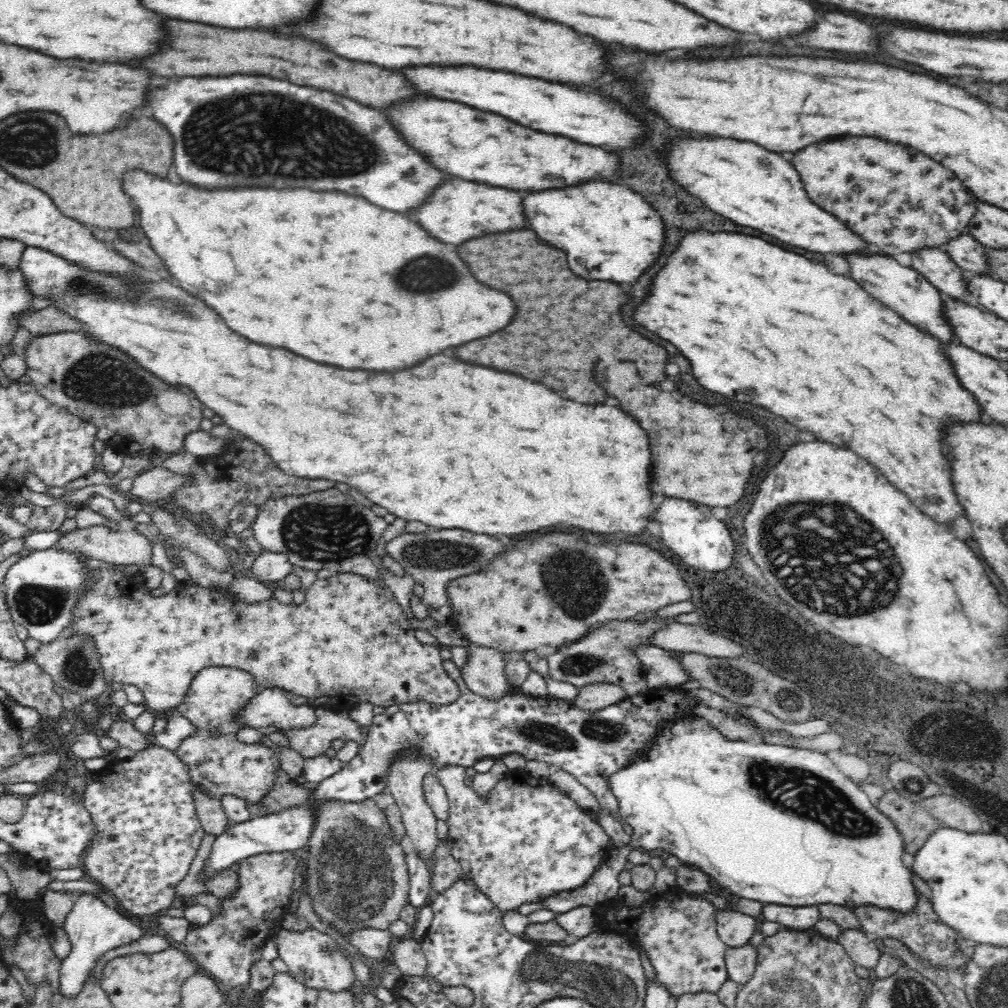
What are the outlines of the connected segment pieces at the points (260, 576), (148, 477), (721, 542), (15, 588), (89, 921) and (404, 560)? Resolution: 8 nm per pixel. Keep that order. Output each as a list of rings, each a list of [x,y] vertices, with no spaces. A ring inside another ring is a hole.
[[[263,548],[254,556],[250,574],[260,582],[273,583],[282,581],[291,569],[286,556]]]
[[[154,463],[134,477],[130,494],[142,498],[146,503],[154,502],[168,497],[178,483],[176,475]]]
[[[664,498],[652,514],[652,520],[658,524],[660,538],[664,546],[672,548],[676,556],[680,556],[690,566],[702,568],[728,568],[732,560],[732,538],[726,526],[712,516],[708,506],[700,506],[682,498]]]
[[[56,549],[34,551],[12,564],[4,576],[2,600],[13,624],[24,626],[29,636],[40,643],[51,642],[61,635],[69,624],[74,593],[81,584],[80,568],[86,564],[86,558]]]
[[[80,892],[73,898],[74,904],[65,918],[64,926],[73,946],[62,968],[63,992],[68,993],[76,992],[80,988],[81,978],[95,966],[95,961],[107,950],[126,944],[126,942],[132,942],[144,933],[140,926],[122,916],[116,909],[108,907],[104,900],[96,896],[96,892]]]
[[[442,528],[438,531],[426,529],[426,532],[404,531],[400,536],[386,542],[385,554],[402,566],[405,576],[410,574],[414,583],[424,588],[422,602],[432,608],[440,608],[448,604],[445,585],[450,580],[464,573],[476,572],[478,565],[488,560],[497,549],[503,548],[498,539],[486,534],[474,534],[460,528]]]

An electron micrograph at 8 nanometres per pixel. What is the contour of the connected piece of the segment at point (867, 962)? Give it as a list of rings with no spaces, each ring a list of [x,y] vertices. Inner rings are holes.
[[[845,925],[840,929],[836,941],[845,948],[856,966],[864,966],[868,969],[876,966],[880,951],[874,943],[874,937],[861,927]]]

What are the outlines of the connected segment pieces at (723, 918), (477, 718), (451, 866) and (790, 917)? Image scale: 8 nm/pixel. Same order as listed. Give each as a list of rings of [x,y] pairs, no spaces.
[[[715,908],[716,930],[727,946],[742,946],[757,930],[754,917],[735,909]]]
[[[452,658],[444,661],[443,667],[450,678],[459,685],[460,698],[448,706],[414,703],[385,708],[382,714],[374,716],[372,725],[364,731],[364,744],[359,746],[356,756],[344,762],[338,772],[318,782],[320,795],[335,797],[338,800],[362,800],[365,797],[387,792],[391,768],[394,764],[402,762],[404,757],[410,757],[410,760],[424,759],[424,762],[428,762],[428,768],[434,772],[451,766],[473,767],[476,762],[488,757],[501,758],[504,755],[520,755],[527,761],[540,760],[540,762],[547,762],[552,769],[558,768],[569,772],[578,782],[591,790],[603,811],[613,814],[615,804],[613,804],[612,795],[608,794],[604,783],[601,782],[601,776],[604,773],[614,772],[618,765],[627,763],[635,749],[640,748],[642,742],[646,744],[646,740],[653,736],[656,721],[661,720],[662,717],[672,716],[674,712],[691,711],[698,702],[742,715],[736,704],[702,688],[693,693],[680,693],[669,688],[646,690],[596,710],[582,709],[570,701],[550,695],[532,696],[518,687],[506,688],[497,696],[484,696],[466,686],[460,674],[460,668],[452,661]]]
[[[449,840],[439,841],[435,857],[436,862],[431,870],[431,883],[436,892],[442,892],[444,888],[458,882],[463,876],[461,867],[452,856]]]
[[[763,903],[760,914],[766,921],[777,922],[783,928],[813,928],[820,916],[814,904],[784,906]]]

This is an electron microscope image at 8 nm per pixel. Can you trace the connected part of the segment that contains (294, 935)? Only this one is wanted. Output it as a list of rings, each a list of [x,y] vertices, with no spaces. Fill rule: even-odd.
[[[280,929],[274,936],[278,958],[288,966],[289,974],[310,988],[355,989],[356,979],[350,961],[338,949],[338,944],[326,933],[316,929],[296,932]]]

